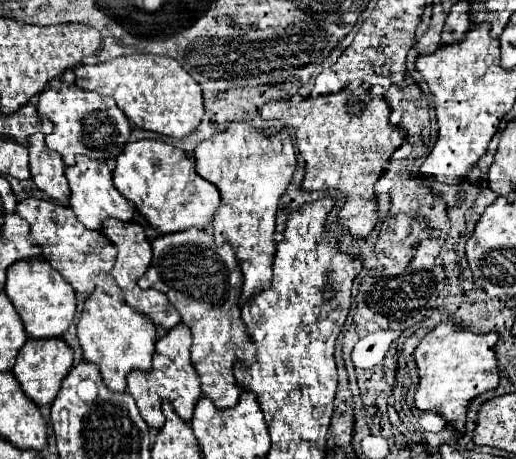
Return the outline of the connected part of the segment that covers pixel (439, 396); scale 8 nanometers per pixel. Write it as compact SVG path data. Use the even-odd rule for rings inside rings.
M453 321L439 323L429 331L419 347L415 359L419 367L419 389L415 393L415 405L421 411L433 411L445 415L447 423L457 431L465 431L469 403L499 385L499 361L495 357L495 333L473 333L469 329L457 329Z

